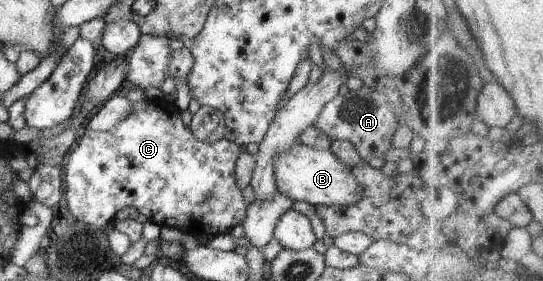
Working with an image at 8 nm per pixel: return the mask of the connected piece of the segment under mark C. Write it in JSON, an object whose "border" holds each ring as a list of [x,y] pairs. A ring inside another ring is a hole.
{"border":[[[164,98],[145,99],[139,101],[139,103],[135,103],[135,111],[133,111],[131,115],[127,115],[123,121],[119,121],[113,129],[109,129],[109,131],[105,132],[95,130],[85,131],[83,137],[81,137],[81,141],[79,141],[79,143],[77,142],[77,147],[71,155],[69,155],[67,165],[63,165],[65,168],[62,169],[62,173],[65,173],[65,177],[63,177],[63,179],[65,179],[64,198],[65,201],[67,201],[69,213],[71,213],[78,221],[81,221],[86,225],[101,229],[107,225],[107,223],[115,221],[116,214],[124,207],[135,207],[139,214],[144,215],[147,217],[148,221],[153,222],[160,227],[173,227],[182,232],[186,232],[187,234],[191,234],[196,238],[202,237],[207,239],[211,239],[220,234],[229,233],[236,225],[241,225],[245,232],[245,238],[249,240],[251,246],[256,247],[260,251],[265,248],[269,244],[269,241],[274,239],[273,233],[275,233],[275,227],[277,227],[279,219],[281,219],[287,211],[293,210],[293,199],[277,191],[277,193],[275,193],[273,197],[269,197],[267,201],[257,201],[257,199],[255,199],[255,201],[249,205],[242,195],[242,188],[239,187],[237,181],[235,181],[236,163],[242,155],[241,146],[231,143],[231,141],[224,138],[213,144],[198,141],[188,127],[189,123],[191,123],[191,117],[193,117],[193,115],[189,110],[179,112],[173,102],[171,103],[171,101],[167,101]]]}

